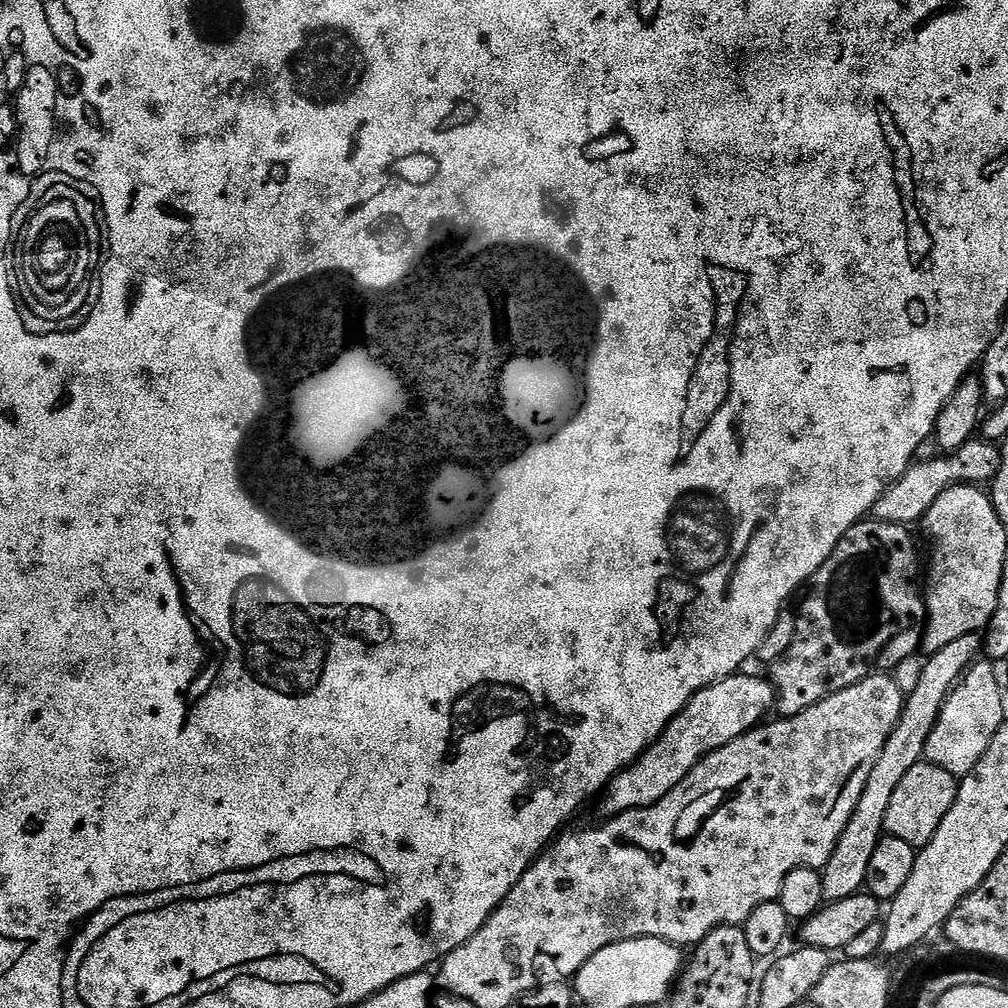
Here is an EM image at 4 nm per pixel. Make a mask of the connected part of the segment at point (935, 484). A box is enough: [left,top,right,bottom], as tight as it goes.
[871,438,1001,526]

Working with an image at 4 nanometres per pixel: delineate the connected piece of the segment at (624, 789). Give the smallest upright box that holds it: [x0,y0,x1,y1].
[599,675,776,817]

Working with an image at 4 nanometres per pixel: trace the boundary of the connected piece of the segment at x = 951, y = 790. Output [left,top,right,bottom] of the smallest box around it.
[884,762,960,850]

